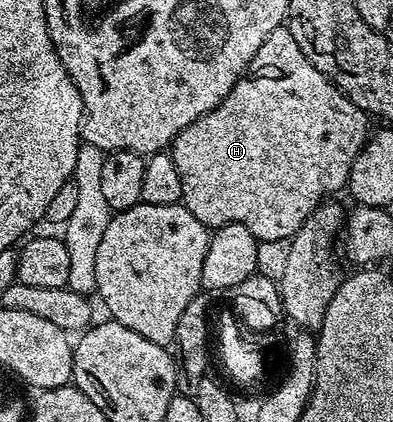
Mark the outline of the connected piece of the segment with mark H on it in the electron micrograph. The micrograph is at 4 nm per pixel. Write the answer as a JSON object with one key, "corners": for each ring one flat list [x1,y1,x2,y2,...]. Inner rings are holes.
{"corners":[[281,26,270,30,266,42,258,46,258,54,248,64,247,74,241,76,239,82,222,98,222,102,214,110,210,110,202,118,190,122,179,134,173,138,170,145,170,154,174,158,174,166,178,166,178,178,182,178,182,203,198,222,202,222,209,230,215,230,227,224,241,224,254,234,257,242,261,240,286,240,292,239,293,234,306,222,306,218,311,214,317,205,325,203,329,199,331,192,336,192,345,187,348,183,348,175,352,169,352,163,356,155,361,152,368,143,370,135,370,117,363,112,350,98,346,98,339,88,328,81,316,67,302,54,298,42,294,42,294,34,290,34,287,26]]}

